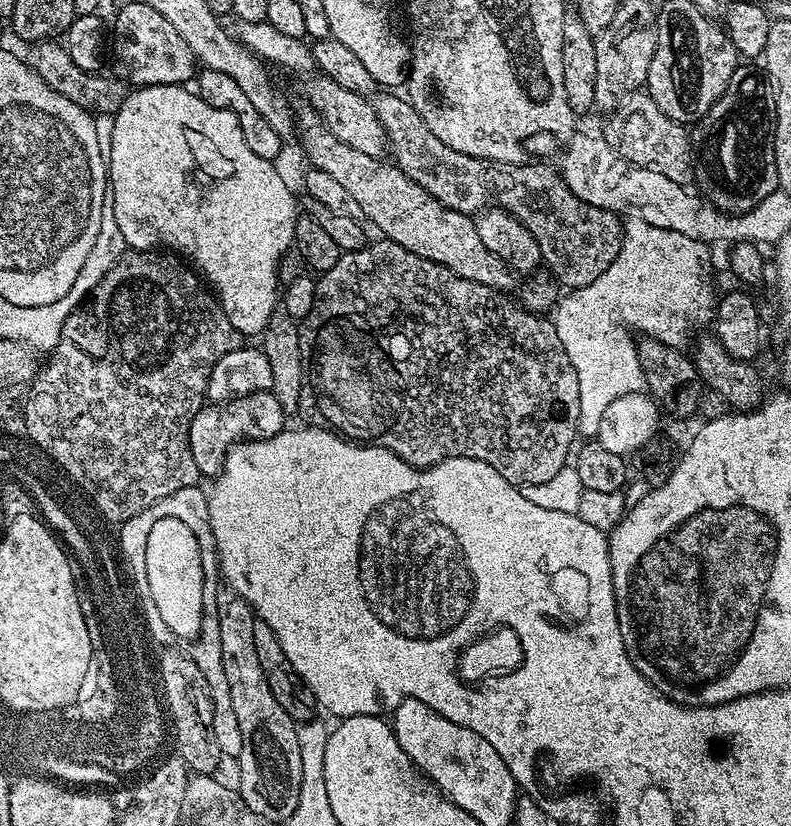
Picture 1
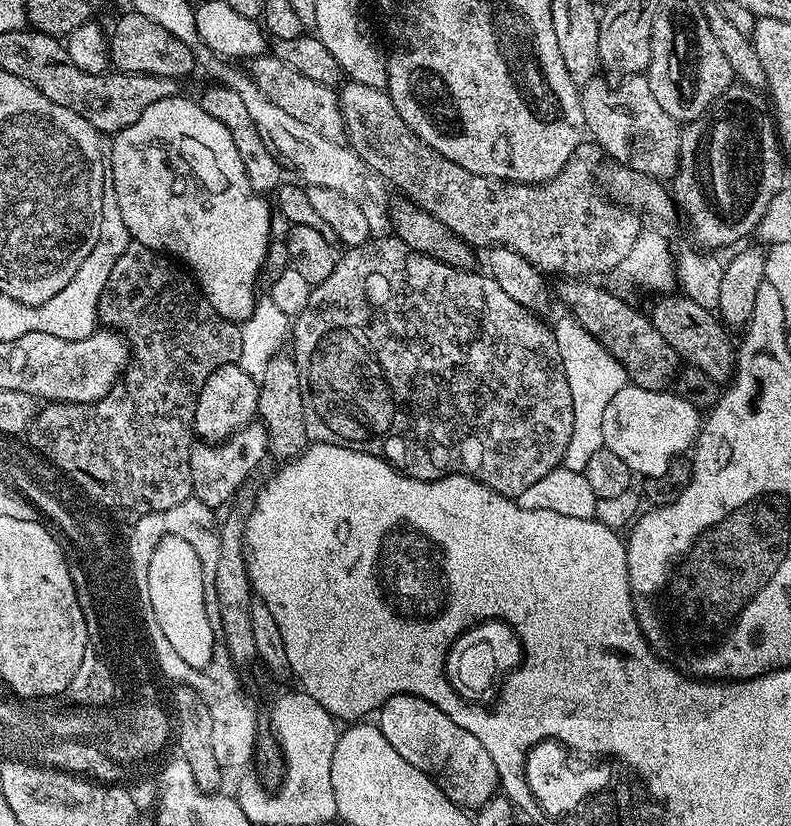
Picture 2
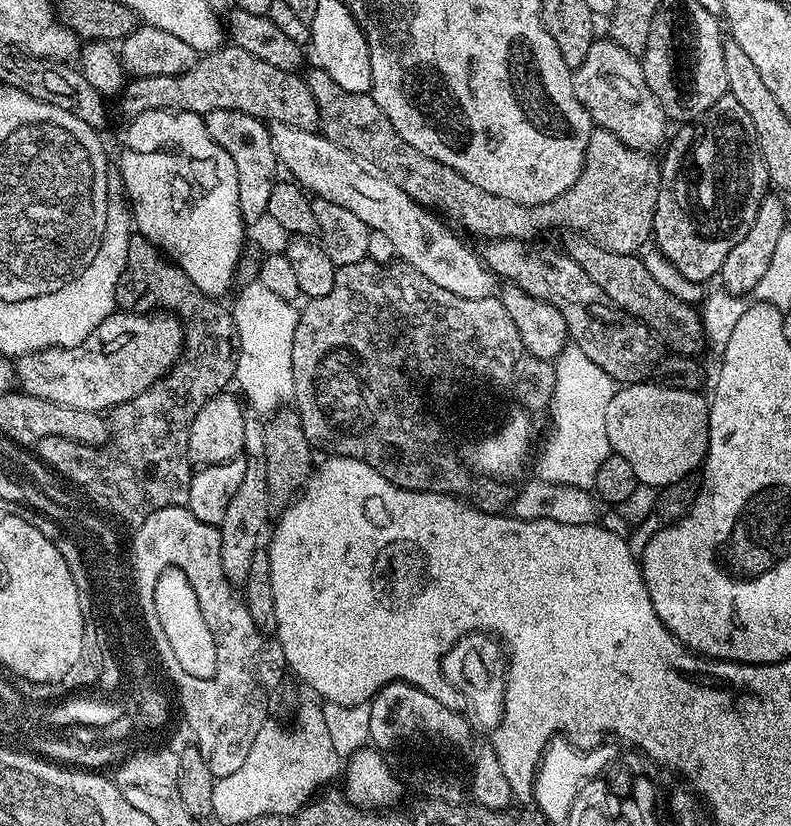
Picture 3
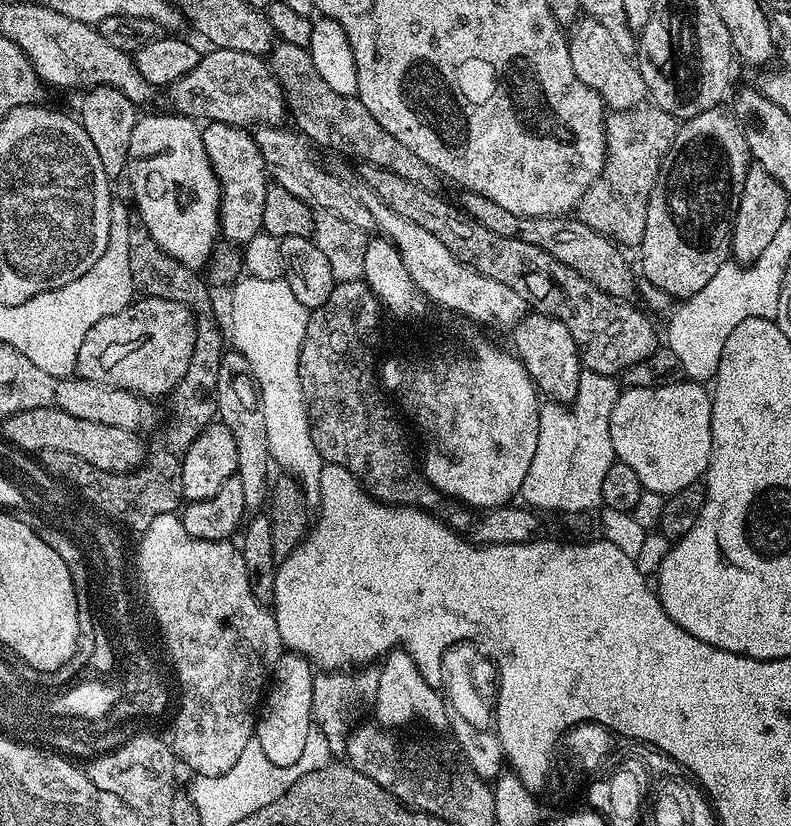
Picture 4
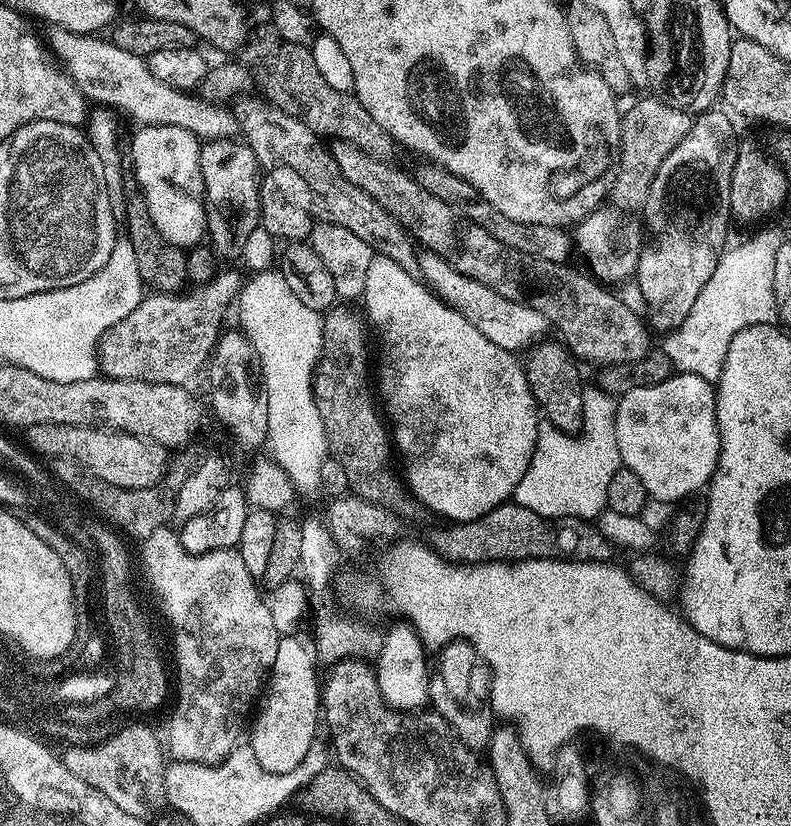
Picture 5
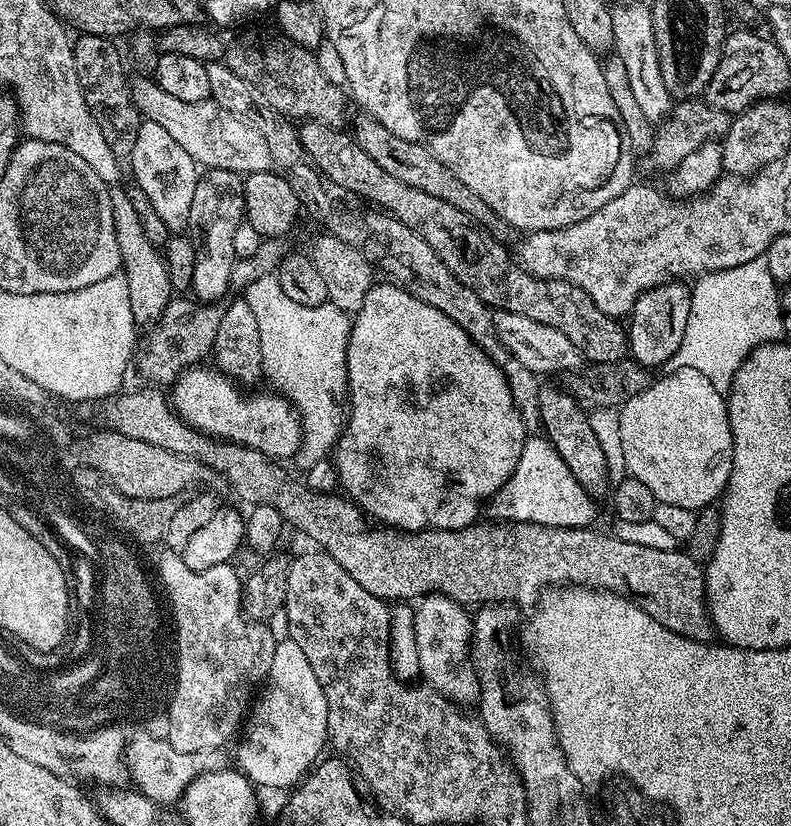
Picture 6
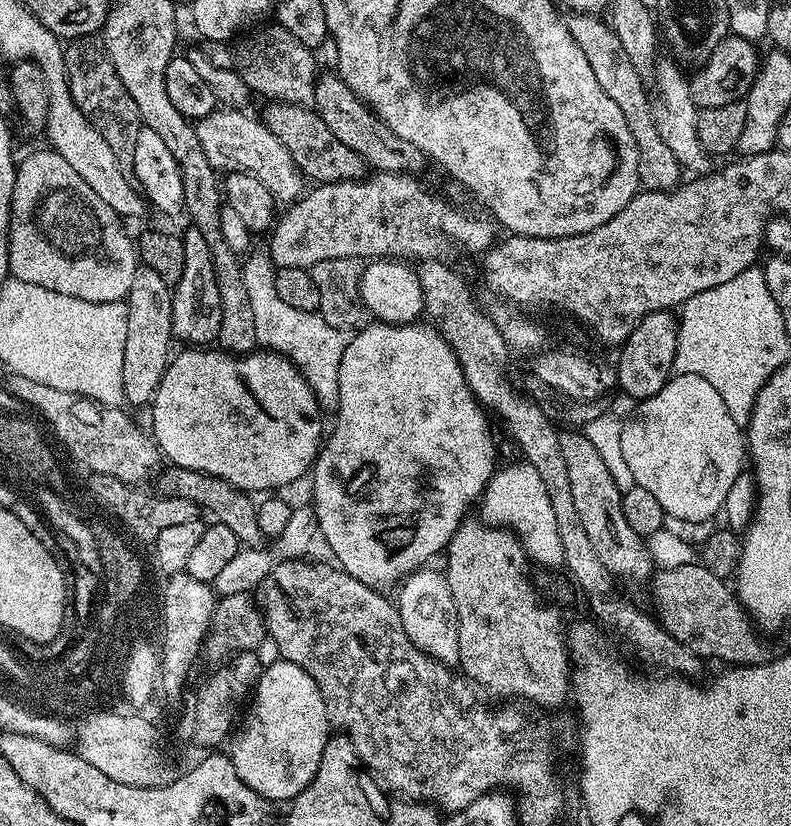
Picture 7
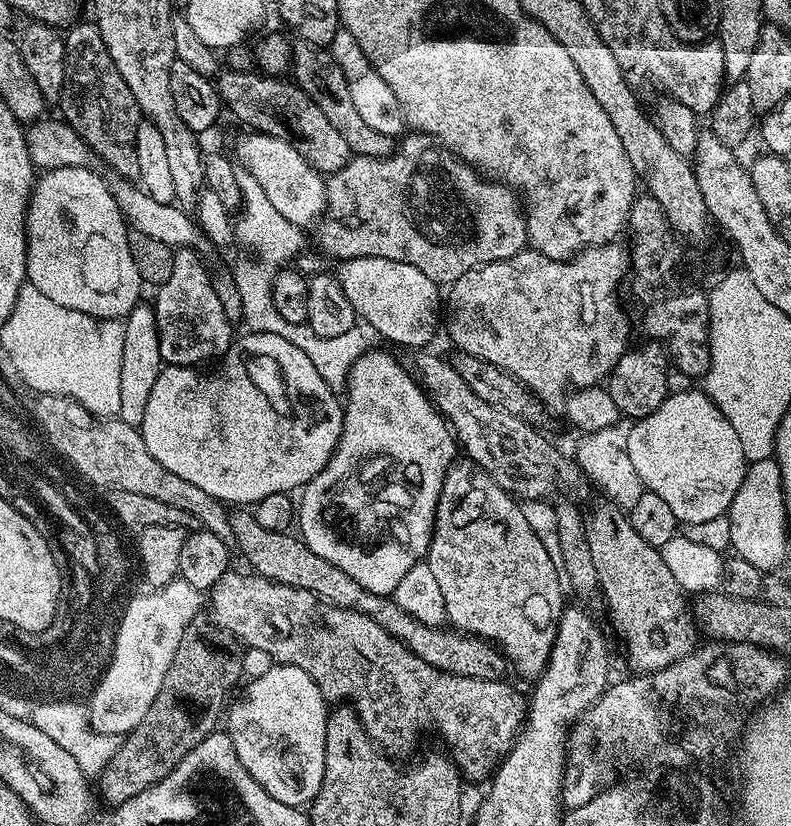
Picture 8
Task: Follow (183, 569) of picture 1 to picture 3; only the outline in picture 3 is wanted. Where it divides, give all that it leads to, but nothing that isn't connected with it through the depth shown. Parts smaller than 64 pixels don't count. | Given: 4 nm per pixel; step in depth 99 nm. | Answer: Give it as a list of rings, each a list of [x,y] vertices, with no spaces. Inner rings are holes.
[[[168,568],[162,573],[154,587],[154,603],[161,629],[183,669],[189,674],[209,678],[216,669],[214,638],[210,634],[210,626],[206,626],[205,609],[200,608],[201,597],[194,594],[194,586],[190,586],[182,569]]]

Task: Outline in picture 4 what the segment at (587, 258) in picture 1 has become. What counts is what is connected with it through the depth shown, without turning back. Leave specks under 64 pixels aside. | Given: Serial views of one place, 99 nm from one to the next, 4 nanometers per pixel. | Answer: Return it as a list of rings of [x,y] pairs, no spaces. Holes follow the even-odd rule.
[[[281,40],[273,43],[266,63],[282,86],[286,112],[290,120],[293,120],[291,123],[300,135],[307,136],[313,145],[321,144],[322,147],[333,148],[344,156],[353,156],[356,162],[390,170],[390,174],[398,174],[398,178],[406,178],[406,182],[414,182],[423,188],[437,187],[438,173],[426,166],[426,162],[422,162],[422,158],[418,158],[414,150],[402,146],[402,142],[398,142],[394,134],[382,130],[382,126],[374,122],[374,114],[370,114],[370,110],[362,106],[360,99],[356,96],[343,96],[326,86],[326,81],[322,74],[318,74],[312,54],[307,48],[290,46],[290,42]],[[655,106],[627,108],[625,112],[609,111],[604,117],[604,133],[608,143],[604,169],[580,200],[578,219],[617,245],[640,245],[646,230],[650,190],[677,131],[676,117]]]

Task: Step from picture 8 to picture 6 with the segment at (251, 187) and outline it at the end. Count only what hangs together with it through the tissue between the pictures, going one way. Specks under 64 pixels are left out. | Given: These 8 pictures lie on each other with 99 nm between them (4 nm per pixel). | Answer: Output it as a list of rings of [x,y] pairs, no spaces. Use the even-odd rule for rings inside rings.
[[[275,275],[263,276],[258,278],[258,282],[250,282],[250,286],[243,289],[242,299],[250,302],[250,310],[254,310],[254,319],[258,321],[258,338],[262,338],[264,376],[279,395],[286,397],[296,407],[296,412],[300,415],[304,437],[300,442],[300,451],[294,457],[295,463],[300,463],[304,468],[312,468],[315,464],[322,463],[327,456],[329,459],[333,455],[344,432],[346,408],[342,401],[346,396],[348,382],[346,350],[353,317],[331,306],[307,308],[302,306],[302,302],[294,302],[294,298],[290,298],[290,294],[282,290]]]

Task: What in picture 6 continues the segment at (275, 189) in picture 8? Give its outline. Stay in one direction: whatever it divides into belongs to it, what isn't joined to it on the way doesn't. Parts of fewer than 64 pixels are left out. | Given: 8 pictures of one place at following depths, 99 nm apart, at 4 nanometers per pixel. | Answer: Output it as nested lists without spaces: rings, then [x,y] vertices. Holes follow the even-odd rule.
[[[155,79],[135,81],[131,89],[132,100],[136,104],[141,117],[150,122],[158,122],[158,126],[166,126],[170,138],[194,158],[197,165],[205,169],[221,168],[247,174],[250,172],[266,172],[272,168],[270,146],[266,146],[266,138],[245,117],[236,116],[230,110],[222,110],[211,98],[202,102],[181,102],[173,98],[158,86]]]

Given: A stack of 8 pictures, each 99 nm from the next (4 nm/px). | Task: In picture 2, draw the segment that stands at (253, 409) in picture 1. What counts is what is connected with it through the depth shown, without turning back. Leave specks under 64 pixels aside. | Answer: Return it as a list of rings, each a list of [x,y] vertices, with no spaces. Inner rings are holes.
[[[253,422],[238,429],[232,436],[218,444],[207,442],[193,443],[190,450],[190,478],[192,496],[198,502],[213,510],[220,507],[247,482],[252,471],[265,459],[269,459],[268,435],[263,424]]]

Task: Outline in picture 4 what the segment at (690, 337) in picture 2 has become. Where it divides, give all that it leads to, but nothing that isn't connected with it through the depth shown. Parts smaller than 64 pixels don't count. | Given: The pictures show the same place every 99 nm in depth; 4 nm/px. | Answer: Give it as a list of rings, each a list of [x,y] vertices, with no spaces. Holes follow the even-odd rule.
[[[461,191],[458,199],[459,207],[464,215],[469,216],[474,222],[486,226],[494,234],[502,238],[518,238],[518,242],[530,242],[530,246],[538,246],[550,254],[562,266],[570,266],[582,278],[586,278],[598,290],[617,298],[631,297],[632,268],[624,261],[624,256],[619,247],[606,236],[601,236],[590,226],[586,226],[578,218],[566,216],[523,216],[510,214],[502,206],[490,202],[490,198],[482,198],[482,194]]]

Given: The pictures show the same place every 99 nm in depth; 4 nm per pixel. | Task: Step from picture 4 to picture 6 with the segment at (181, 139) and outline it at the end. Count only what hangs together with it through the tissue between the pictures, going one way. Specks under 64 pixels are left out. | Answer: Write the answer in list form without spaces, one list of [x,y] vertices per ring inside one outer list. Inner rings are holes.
[[[144,120],[138,130],[138,139],[134,142],[134,158],[132,159],[132,180],[138,186],[142,186],[142,191],[146,198],[150,198],[150,206],[154,206],[154,211],[158,213],[158,218],[170,230],[184,230],[188,227],[190,218],[190,202],[194,202],[194,190],[198,179],[198,165],[174,138],[166,130],[166,126],[158,126],[158,122]]]

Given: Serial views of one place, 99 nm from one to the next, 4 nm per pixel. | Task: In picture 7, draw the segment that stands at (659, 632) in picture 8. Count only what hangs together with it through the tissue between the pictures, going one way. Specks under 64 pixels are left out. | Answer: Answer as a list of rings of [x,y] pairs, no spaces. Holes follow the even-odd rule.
[[[580,430],[568,431],[560,432],[560,445],[570,478],[574,510],[578,514],[578,522],[582,522],[582,530],[586,530],[586,536],[611,577],[617,581],[629,580],[632,584],[640,584],[645,579],[645,583],[653,575],[654,565],[645,537],[634,534],[634,529],[626,522],[626,514],[622,514],[623,491],[618,488],[605,459],[598,454],[590,438]]]

